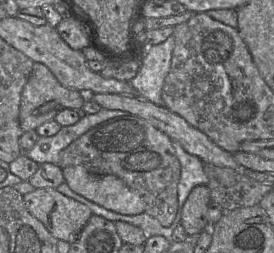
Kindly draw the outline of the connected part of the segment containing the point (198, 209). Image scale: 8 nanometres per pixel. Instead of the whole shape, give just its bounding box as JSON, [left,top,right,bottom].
[181,186,211,235]

